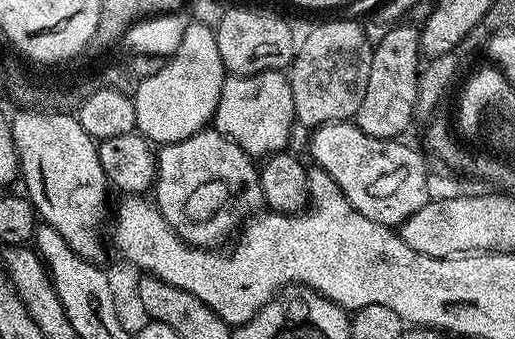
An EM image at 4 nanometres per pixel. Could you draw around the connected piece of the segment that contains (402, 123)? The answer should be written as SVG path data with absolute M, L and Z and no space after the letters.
M398 23L387 28L383 35L372 49L372 63L368 71L368 91L364 91L364 103L360 103L356 123L360 131L372 135L376 139L398 139L403 136L402 132L410 125L410 120L415 120L417 107L418 79L420 72L420 62L418 57L423 56L422 35L419 26L414 23Z

